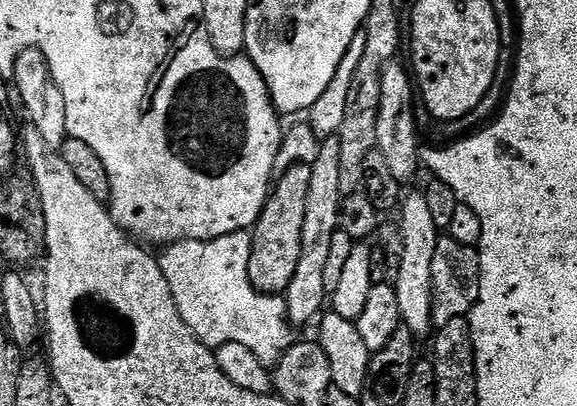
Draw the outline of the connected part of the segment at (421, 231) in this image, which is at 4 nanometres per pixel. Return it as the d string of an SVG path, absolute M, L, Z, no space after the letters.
M417 191L417 193L411 194L410 197L408 194L399 206L400 213L399 224L403 235L403 263L399 266L399 279L395 283L399 295L399 315L404 328L411 330L414 337L424 339L425 336L428 338L435 329L433 323L433 292L431 291L431 259L435 259L435 243L439 231L435 227L435 218L431 216L431 210L427 208L427 199L424 192Z

